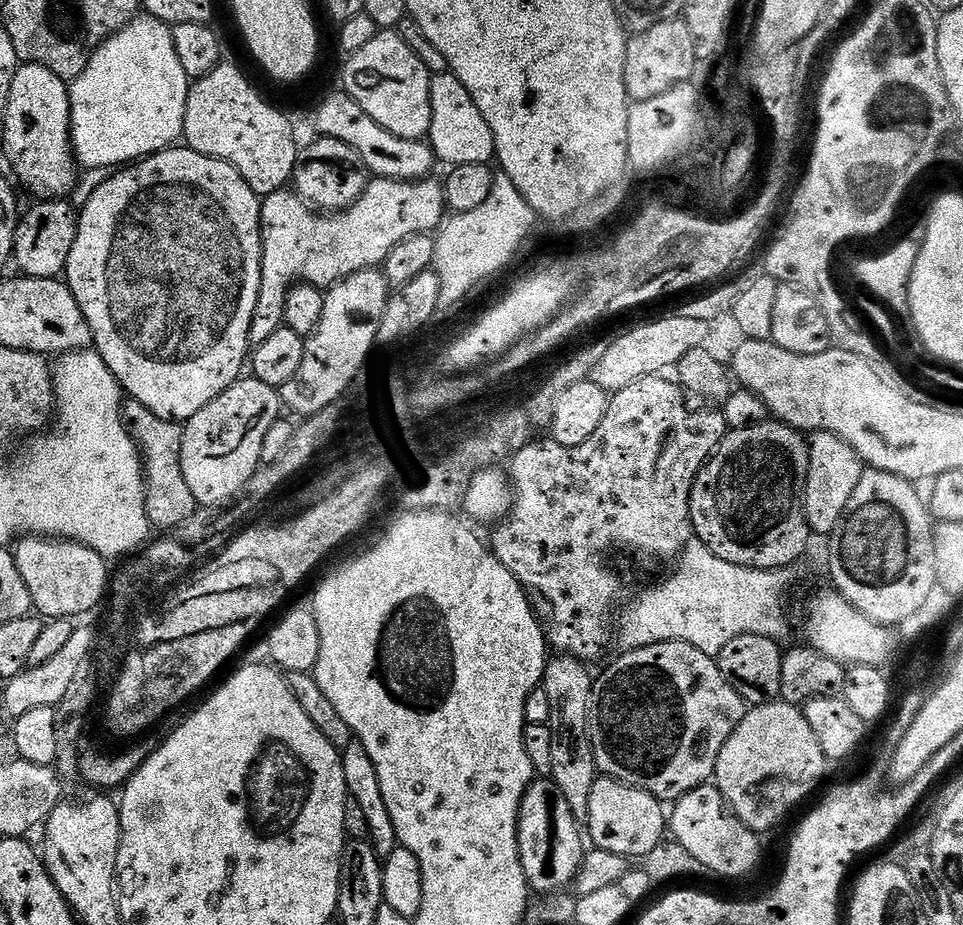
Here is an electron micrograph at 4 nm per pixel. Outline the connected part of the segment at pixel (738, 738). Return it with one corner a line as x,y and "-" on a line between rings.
787,702
758,704
745,711
744,721
722,748
714,782
730,806
740,804
744,810
744,792
755,793
770,780
808,786
823,778
828,764
830,758
822,750
818,734
797,705

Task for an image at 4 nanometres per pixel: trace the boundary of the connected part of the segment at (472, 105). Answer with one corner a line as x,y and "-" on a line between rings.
451,74
432,78
432,125
428,131
437,161
448,163
448,166
466,166
467,164
491,165
497,159
496,139
470,90
462,86
458,77

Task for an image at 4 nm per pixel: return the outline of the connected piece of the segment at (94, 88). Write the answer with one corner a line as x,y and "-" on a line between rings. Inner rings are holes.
147,14
131,20
92,55
83,74
71,81
72,151
79,167
120,170
173,147
184,135
189,87
186,70
178,62
178,50
174,50
172,28

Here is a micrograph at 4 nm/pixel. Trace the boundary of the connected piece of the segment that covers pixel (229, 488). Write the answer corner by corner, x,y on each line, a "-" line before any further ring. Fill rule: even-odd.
241,378
186,421
183,425
182,472
186,474
190,494
194,494
201,509
223,509
224,504
245,491
261,465
266,434
281,416
282,401
277,389
255,378

